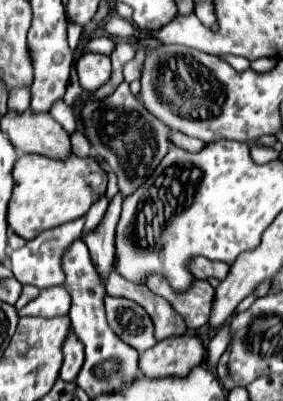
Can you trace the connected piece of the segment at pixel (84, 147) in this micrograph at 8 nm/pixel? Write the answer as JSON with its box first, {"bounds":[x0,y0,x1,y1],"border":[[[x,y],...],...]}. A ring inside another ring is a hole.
{"bounds":[69,128,91,158],"border":[[[77,128],[77,130],[69,137],[72,145],[72,152],[74,154],[77,154],[83,158],[91,156],[91,146],[79,128]]]}

